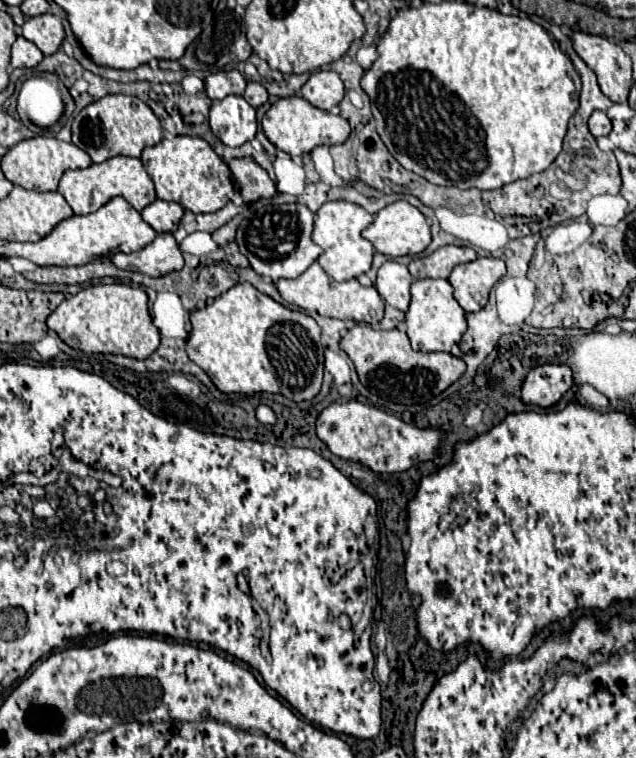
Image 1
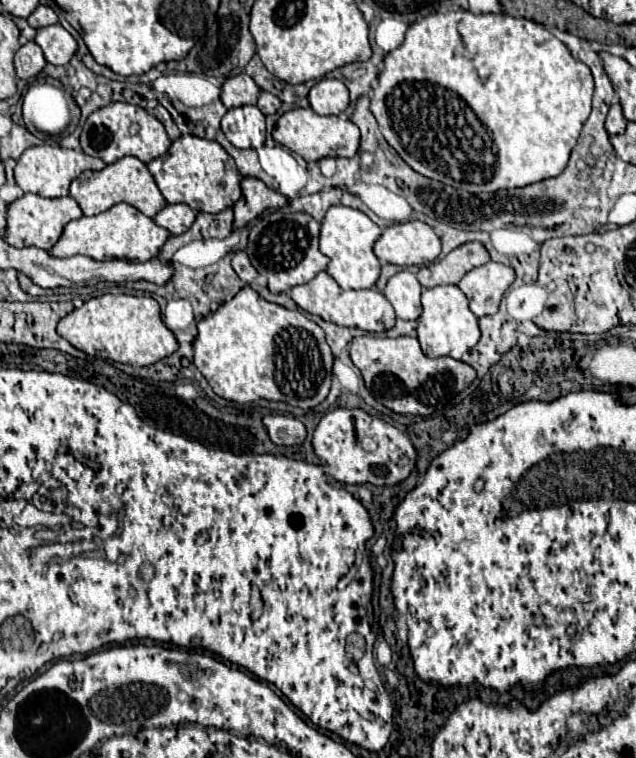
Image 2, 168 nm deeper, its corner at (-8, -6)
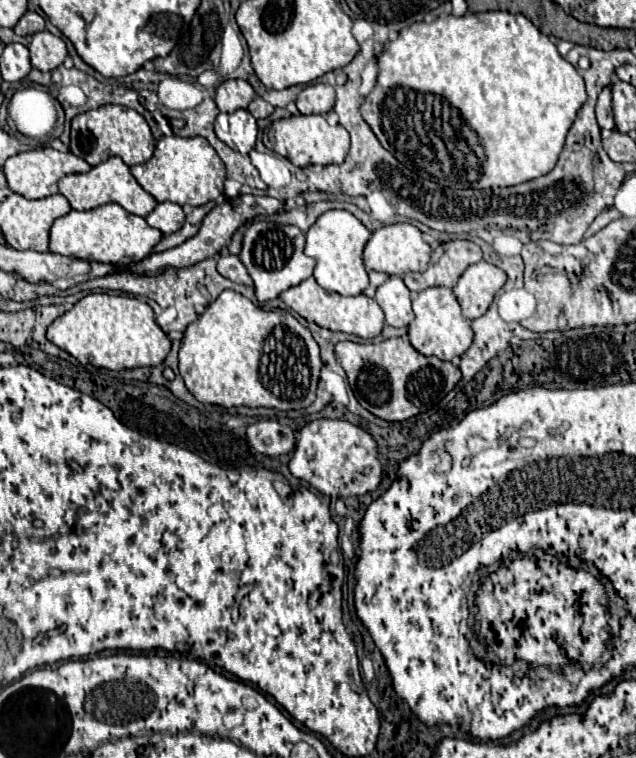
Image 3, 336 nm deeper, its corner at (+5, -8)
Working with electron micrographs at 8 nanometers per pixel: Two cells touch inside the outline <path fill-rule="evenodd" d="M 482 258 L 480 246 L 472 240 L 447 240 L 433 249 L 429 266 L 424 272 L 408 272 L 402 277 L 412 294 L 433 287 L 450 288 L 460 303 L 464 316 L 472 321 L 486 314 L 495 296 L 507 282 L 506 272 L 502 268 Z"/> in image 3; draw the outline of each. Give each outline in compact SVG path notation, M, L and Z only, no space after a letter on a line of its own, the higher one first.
M447 240L433 249L424 272L408 272L402 277L412 294L433 287L452 289L466 268L481 262L482 258L480 246L472 240Z
M482 259L468 266L451 290L464 316L472 321L486 314L495 296L507 282L506 279L506 272L502 268Z

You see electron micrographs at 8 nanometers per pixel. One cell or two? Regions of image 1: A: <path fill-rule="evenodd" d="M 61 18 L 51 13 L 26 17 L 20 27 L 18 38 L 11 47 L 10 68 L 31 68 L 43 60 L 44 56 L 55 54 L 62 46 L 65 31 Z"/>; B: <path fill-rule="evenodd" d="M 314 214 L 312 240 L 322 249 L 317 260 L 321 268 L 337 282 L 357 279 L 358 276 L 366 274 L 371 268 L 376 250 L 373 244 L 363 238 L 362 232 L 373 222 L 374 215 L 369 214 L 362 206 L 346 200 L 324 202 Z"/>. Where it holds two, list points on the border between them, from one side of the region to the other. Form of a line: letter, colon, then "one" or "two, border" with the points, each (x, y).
A: two, border (19, 35), (32, 41), (44, 55)
B: one

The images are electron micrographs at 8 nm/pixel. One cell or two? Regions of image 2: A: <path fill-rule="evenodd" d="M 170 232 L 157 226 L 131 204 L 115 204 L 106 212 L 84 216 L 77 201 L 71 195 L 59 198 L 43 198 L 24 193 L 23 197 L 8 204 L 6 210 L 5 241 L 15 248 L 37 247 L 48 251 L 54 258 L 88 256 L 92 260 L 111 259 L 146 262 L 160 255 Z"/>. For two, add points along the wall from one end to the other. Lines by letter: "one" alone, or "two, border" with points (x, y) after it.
A: two, border (83, 215), (72, 219), (62, 229), (56, 242), (47, 250)

